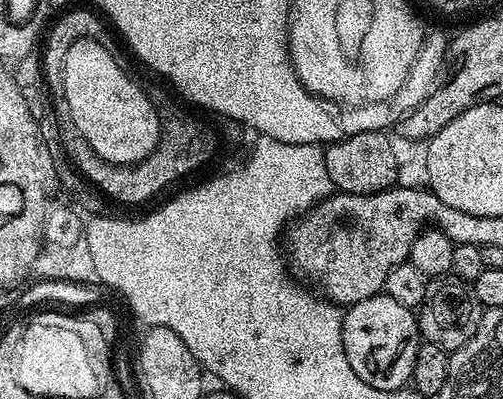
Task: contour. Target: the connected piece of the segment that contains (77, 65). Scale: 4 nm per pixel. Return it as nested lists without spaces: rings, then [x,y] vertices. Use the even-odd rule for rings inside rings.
[[[81,37],[67,47],[67,55],[63,63],[63,91],[67,104],[71,109],[71,119],[83,135],[83,139],[91,139],[92,149],[96,145],[123,145],[123,151],[137,151],[137,158],[142,161],[155,151],[161,138],[161,116],[157,114],[154,98],[149,98],[131,78],[125,69],[113,58],[113,53],[100,40],[92,37]]]

